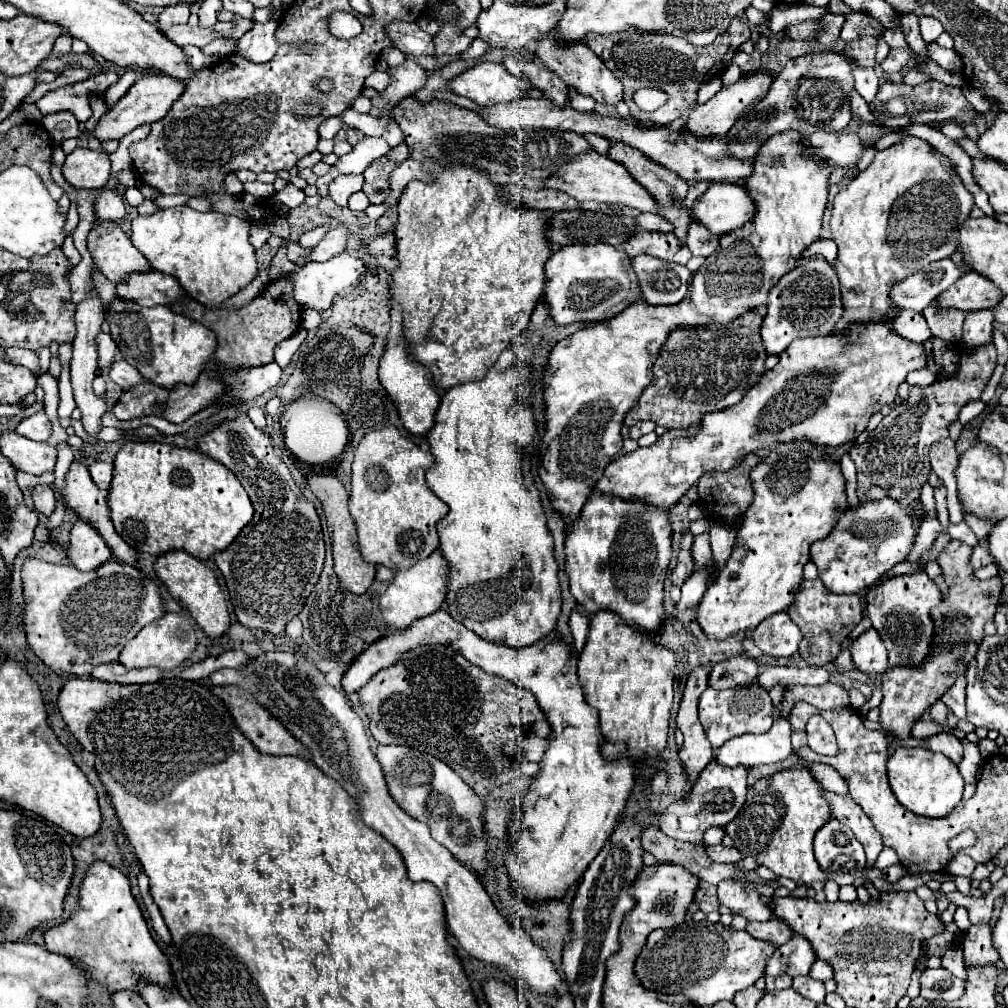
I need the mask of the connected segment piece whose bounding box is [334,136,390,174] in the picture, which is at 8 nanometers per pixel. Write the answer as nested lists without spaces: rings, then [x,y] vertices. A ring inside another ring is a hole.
[[[366,136],[360,144],[356,144],[352,148],[352,152],[338,158],[338,162],[334,166],[338,168],[340,174],[362,174],[372,160],[384,156],[388,150],[390,150],[390,146],[384,142],[384,138]]]

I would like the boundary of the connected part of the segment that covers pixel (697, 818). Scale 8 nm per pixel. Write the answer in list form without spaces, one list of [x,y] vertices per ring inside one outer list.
[[[712,760],[696,780],[690,798],[673,802],[662,812],[660,830],[676,840],[702,844],[702,834],[710,826],[726,826],[742,808],[746,800],[746,774],[748,772],[744,766],[730,768]]]

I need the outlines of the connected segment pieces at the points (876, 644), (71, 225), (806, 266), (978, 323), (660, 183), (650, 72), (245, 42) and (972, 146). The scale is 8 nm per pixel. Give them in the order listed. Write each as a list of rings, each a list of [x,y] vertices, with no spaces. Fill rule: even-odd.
[[[874,628],[862,632],[850,648],[852,654],[852,662],[854,666],[868,674],[868,676],[882,676],[886,672],[886,664],[888,664],[888,656],[886,656],[886,648],[884,642],[880,640],[880,636],[876,634]]]
[[[71,202],[70,209],[67,214],[67,222],[64,227],[64,231],[66,235],[72,234],[73,230],[77,227],[79,223],[79,214],[76,210],[76,204],[74,202]]]
[[[804,260],[800,266],[784,274],[780,282],[768,294],[768,312],[760,326],[760,336],[768,354],[780,354],[796,338],[804,336],[826,336],[834,324],[842,318],[842,294],[840,282],[824,260]]]
[[[992,310],[970,312],[964,320],[964,334],[962,334],[960,346],[972,352],[980,346],[990,344],[992,342],[992,322],[994,322]]]
[[[618,142],[618,144],[614,144],[614,146],[610,148],[608,158],[620,162],[620,164],[630,172],[630,176],[636,178],[636,182],[638,182],[640,186],[644,186],[644,188],[652,194],[652,198],[656,198],[658,214],[660,214],[662,218],[666,218],[670,224],[674,224],[674,234],[676,234],[676,238],[680,238],[680,240],[684,242],[692,218],[690,218],[688,210],[684,210],[684,208],[680,206],[680,202],[684,202],[684,198],[686,198],[688,184],[686,184],[678,174],[674,174],[674,172],[670,172],[670,170],[664,170],[660,164],[652,162],[652,160],[650,160],[648,156],[644,156],[640,150],[632,148],[632,146],[628,146],[628,144],[622,144],[622,142]]]
[[[734,18],[728,32],[718,36],[714,44],[706,48],[698,48],[698,50],[690,46],[684,38],[676,38],[668,34],[656,36],[656,34],[642,34],[642,32],[620,32],[612,36],[588,34],[586,44],[590,46],[590,50],[594,50],[596,56],[600,56],[600,60],[624,84],[624,102],[630,106],[636,118],[652,120],[654,124],[668,124],[696,106],[698,88],[704,82],[712,80],[714,76],[722,74],[730,66],[738,46],[746,40],[750,40],[748,24],[742,22],[742,18]],[[638,88],[658,88],[668,94],[668,102],[656,112],[642,112],[632,100],[632,94]]]
[[[268,20],[264,24],[254,24],[254,28],[238,40],[236,52],[248,62],[270,62],[278,50],[278,40],[274,38],[278,24]]]
[[[964,137],[962,139],[959,139],[957,141],[957,143],[959,144],[959,146],[964,149],[968,155],[971,157],[971,158],[975,158],[975,157],[978,157],[978,158],[990,158],[992,159],[992,157],[989,157],[989,156],[985,156],[982,152],[979,151],[977,145],[975,142],[973,142],[970,138],[968,137]]]

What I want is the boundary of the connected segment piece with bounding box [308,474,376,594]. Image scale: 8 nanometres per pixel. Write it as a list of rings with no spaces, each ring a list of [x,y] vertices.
[[[314,474],[308,478],[308,486],[310,490],[316,494],[316,498],[320,500],[322,508],[324,508],[324,516],[326,516],[326,524],[332,532],[332,550],[334,550],[334,572],[340,580],[340,584],[344,584],[352,594],[364,594],[370,584],[374,582],[374,574],[376,574],[376,566],[368,564],[360,558],[358,552],[358,544],[356,544],[356,526],[354,520],[348,512],[348,492],[344,488],[344,484],[332,476],[332,474]]]

